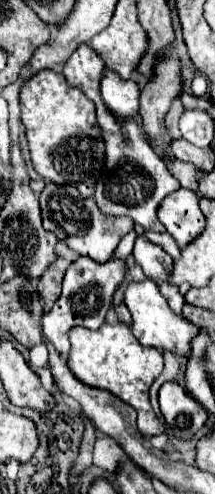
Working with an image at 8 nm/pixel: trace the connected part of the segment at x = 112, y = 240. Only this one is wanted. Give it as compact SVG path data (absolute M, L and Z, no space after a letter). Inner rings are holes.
M48 183L40 193L40 207L44 229L52 231L78 255L86 255L98 263L106 263L114 255L120 239L134 227L128 217L108 217L100 213L96 201L80 197L78 189L72 185Z

